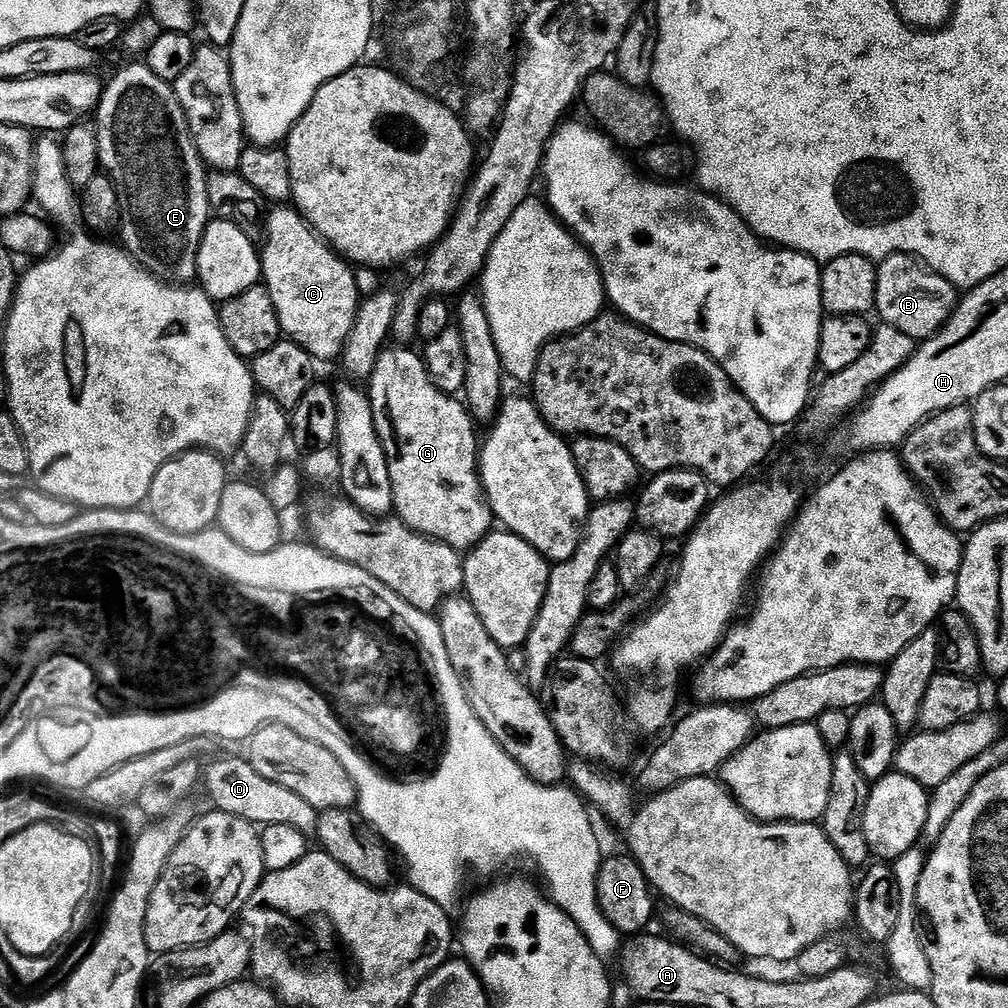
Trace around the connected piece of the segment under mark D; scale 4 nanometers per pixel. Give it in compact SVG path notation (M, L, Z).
M247 759L220 760L208 768L208 792L217 809L226 814L234 814L243 820L249 820L257 826L294 826L294 830L305 834L316 831L318 809L310 806L306 798L294 794L294 790L286 790L286 786L278 786L278 782L270 782L270 778L262 778L258 770L248 763Z

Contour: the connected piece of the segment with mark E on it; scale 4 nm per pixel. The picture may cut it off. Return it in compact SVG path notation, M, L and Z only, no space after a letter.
M147 63L132 64L122 69L112 81L107 81L94 111L94 121L100 151L99 167L112 177L120 195L118 236L124 239L123 247L137 264L153 276L177 286L191 285L196 280L200 239L204 237L204 229L210 219L209 169L200 172L205 162L178 102L175 87L152 73Z

